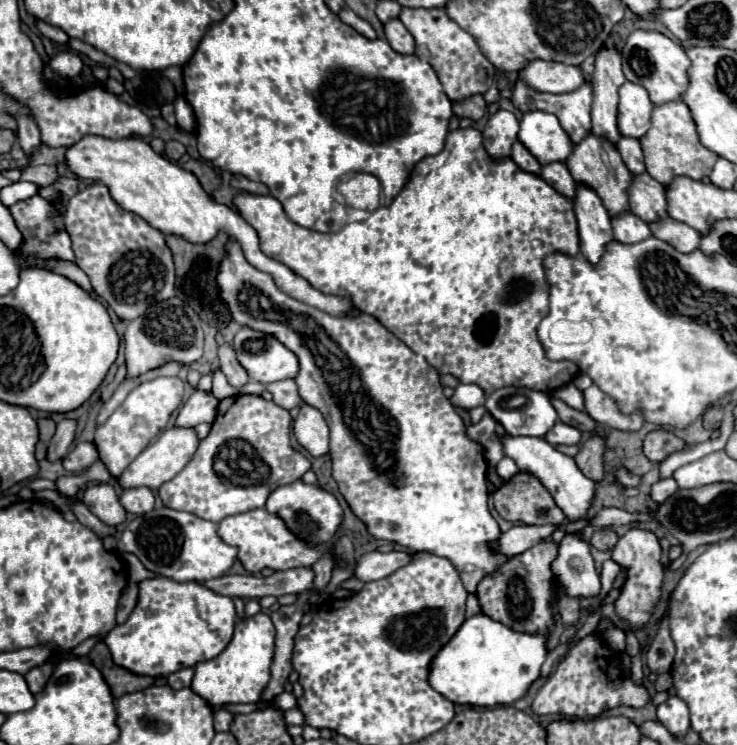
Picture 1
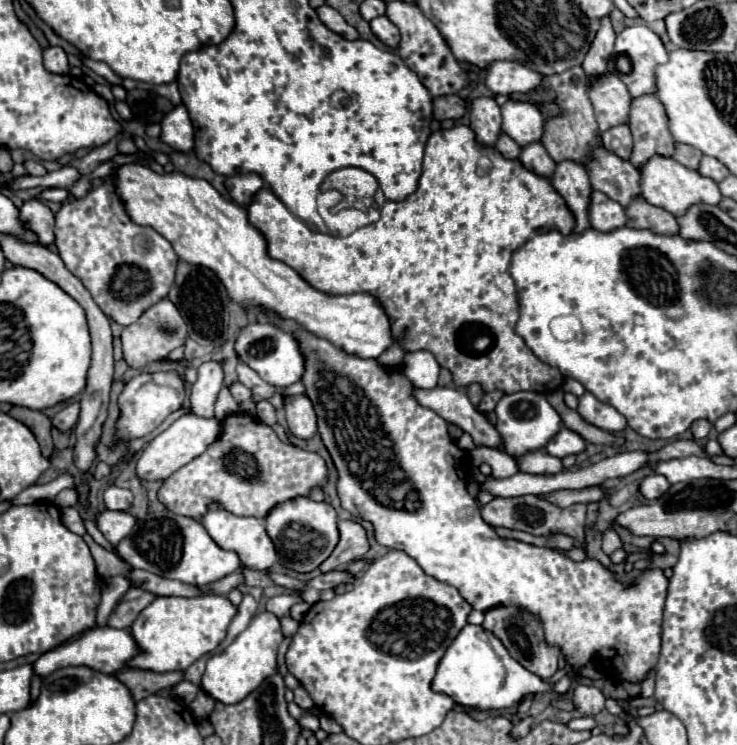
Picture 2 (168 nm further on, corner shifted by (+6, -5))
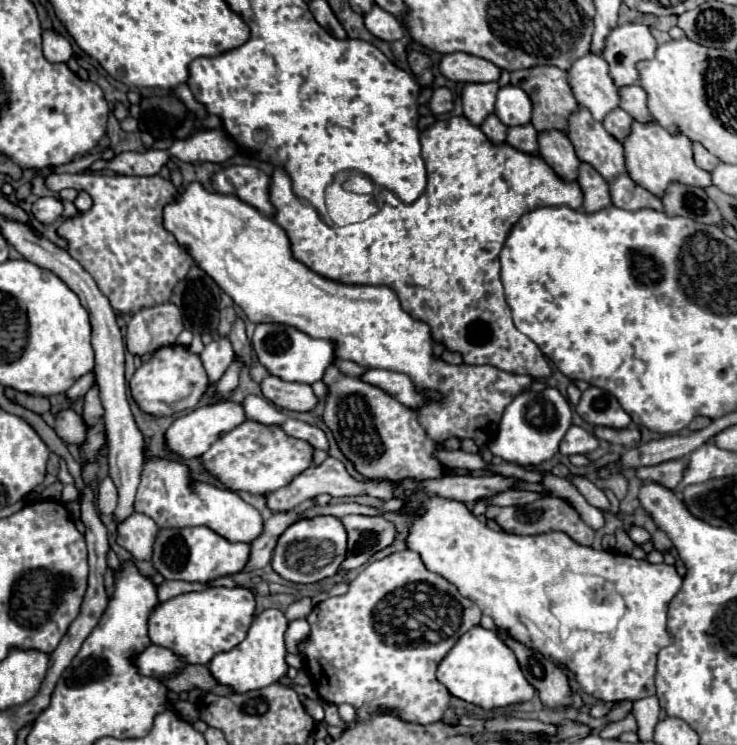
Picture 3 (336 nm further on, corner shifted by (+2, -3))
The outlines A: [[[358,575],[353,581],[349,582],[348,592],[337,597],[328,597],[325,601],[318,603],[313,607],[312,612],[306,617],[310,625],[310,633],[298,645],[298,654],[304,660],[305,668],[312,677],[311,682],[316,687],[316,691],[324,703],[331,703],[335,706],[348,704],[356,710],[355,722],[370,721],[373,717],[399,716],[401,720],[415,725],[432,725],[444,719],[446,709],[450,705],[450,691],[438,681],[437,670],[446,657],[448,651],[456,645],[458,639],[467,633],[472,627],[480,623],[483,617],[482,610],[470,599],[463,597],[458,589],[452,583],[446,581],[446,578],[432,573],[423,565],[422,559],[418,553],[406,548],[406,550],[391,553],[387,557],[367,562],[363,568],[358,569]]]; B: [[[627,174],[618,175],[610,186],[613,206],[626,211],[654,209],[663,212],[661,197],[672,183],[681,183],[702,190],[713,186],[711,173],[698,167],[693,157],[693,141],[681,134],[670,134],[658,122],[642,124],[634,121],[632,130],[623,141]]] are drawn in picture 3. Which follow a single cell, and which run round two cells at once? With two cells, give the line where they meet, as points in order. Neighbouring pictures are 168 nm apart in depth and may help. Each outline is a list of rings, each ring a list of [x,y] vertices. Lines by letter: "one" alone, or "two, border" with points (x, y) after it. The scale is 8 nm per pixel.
A: one
B: two, border (627, 173), (639, 186), (652, 192), (660, 199)

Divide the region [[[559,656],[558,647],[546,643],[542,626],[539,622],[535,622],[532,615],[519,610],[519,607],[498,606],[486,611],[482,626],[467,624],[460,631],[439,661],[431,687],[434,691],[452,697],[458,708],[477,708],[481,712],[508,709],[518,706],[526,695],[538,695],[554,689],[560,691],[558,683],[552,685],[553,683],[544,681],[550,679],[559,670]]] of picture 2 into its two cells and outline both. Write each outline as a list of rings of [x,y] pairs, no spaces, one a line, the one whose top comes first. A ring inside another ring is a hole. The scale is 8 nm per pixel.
[[[498,606],[493,610],[486,611],[482,627],[494,633],[502,641],[508,654],[530,674],[537,675],[543,680],[548,680],[559,670],[559,649],[548,645],[543,638],[543,629],[539,622],[535,622],[532,615],[519,610],[519,607]]]
[[[467,624],[439,661],[431,687],[434,691],[452,697],[458,708],[471,707],[487,712],[518,706],[526,695],[538,695],[554,689],[560,691],[558,683],[552,684],[530,674],[515,661],[494,633],[480,625]]]

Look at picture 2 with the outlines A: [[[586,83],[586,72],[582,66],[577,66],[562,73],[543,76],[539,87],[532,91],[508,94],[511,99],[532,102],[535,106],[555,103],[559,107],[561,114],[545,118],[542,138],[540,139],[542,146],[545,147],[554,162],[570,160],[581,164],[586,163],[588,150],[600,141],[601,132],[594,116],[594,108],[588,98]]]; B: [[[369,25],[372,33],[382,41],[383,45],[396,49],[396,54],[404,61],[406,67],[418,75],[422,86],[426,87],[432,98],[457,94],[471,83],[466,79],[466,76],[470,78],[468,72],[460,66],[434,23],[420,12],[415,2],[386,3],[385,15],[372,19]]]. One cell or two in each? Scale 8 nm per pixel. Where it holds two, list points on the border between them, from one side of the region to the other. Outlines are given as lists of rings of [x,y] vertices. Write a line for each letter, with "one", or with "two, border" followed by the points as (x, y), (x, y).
A: one
B: two, border (385, 15), (399, 33), (400, 39), (396, 48)

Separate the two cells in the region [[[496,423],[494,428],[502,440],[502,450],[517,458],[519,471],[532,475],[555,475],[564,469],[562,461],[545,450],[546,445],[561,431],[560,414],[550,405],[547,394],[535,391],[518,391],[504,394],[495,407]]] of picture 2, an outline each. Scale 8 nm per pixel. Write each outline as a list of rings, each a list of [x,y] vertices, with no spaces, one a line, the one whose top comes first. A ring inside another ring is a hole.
[[[518,391],[504,394],[495,407],[496,423],[494,428],[502,440],[502,450],[514,458],[523,458],[534,451],[545,450],[546,445],[561,431],[560,414],[550,405],[547,394],[535,391]]]
[[[546,450],[534,451],[523,458],[517,458],[519,471],[532,475],[555,475],[564,469],[562,461]]]

